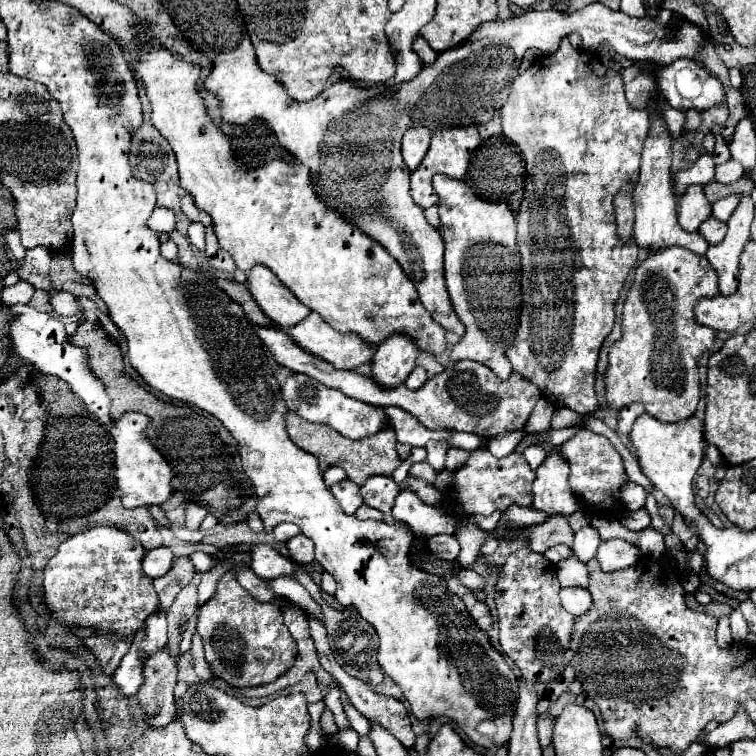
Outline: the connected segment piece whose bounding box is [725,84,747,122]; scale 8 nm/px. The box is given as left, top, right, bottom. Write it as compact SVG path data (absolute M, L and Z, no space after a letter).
M727 84L725 86L725 94L727 94L727 106L729 106L729 112L731 114L735 114L737 116L737 122L741 120L741 118L745 118L747 116L747 108L745 108L745 100L741 98L741 92L739 90L735 90L731 84Z

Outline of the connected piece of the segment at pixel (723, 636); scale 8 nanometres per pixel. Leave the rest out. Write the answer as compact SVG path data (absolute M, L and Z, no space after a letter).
M723 616L719 620L719 628L717 628L717 640L719 640L721 648L729 648L733 644L731 630L727 626L729 626L729 616Z

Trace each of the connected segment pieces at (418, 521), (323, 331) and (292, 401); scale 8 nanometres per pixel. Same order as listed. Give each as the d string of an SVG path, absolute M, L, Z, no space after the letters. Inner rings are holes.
M401 490L393 506L393 518L405 522L415 536L435 536L438 534L455 534L455 518L439 512L435 506L424 504L420 498L409 490Z
M311 312L303 322L299 322L297 326L289 328L287 332L291 336L291 340L297 342L299 348L303 348L305 352L311 352L313 356L325 360L325 362L331 362L337 370L355 370L357 366L361 364L367 364L371 362L373 354L375 354L375 346L367 346L365 342L359 342L359 336L355 334L341 334L337 330L333 330L319 314Z
M291 374L287 378L287 382L285 382L285 386L281 388L281 394L283 394L285 406L289 410L293 410L297 416L301 416L301 418L305 418L309 422L329 424L339 434L343 434L347 438L353 438L353 440L377 434L381 428L385 428L389 424L389 420L387 420L387 416L383 414L381 408L371 406L371 404L363 404L363 402L359 402L355 398L349 398L343 392L327 388L321 382L317 382L315 378L309 378L305 374Z

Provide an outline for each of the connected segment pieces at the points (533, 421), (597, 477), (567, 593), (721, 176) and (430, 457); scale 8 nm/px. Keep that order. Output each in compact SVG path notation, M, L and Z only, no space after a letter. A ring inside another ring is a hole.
M541 398L537 402L537 406L533 408L525 430L527 432L545 432L545 430L549 430L551 428L551 414L553 414L553 410L555 410L553 404L549 400Z
M581 428L581 430L577 430L575 436L571 436L561 446L553 446L553 444L545 442L541 438L541 434L533 434L533 444L541 446L547 454L559 452L565 458L565 462L569 462L569 468L571 468L569 484L571 484L577 498L581 498L585 504L591 504L597 508L603 506L603 510L608 515L611 514L612 517L617 517L618 510L620 510L620 516L622 516L621 488L627 482L627 474L625 474L623 460L619 456L619 452L611 446L611 442L607 438L595 434L587 428Z
M561 588L561 604L573 616L583 616L591 608L591 594L585 588Z
M729 160L729 162L721 164L721 166L717 166L717 170L715 170L715 180L719 184L737 182L741 176L743 176L743 166L737 160Z
M429 440L427 442L427 462L435 468L435 470L445 470L445 454L447 454L447 442L435 442Z

